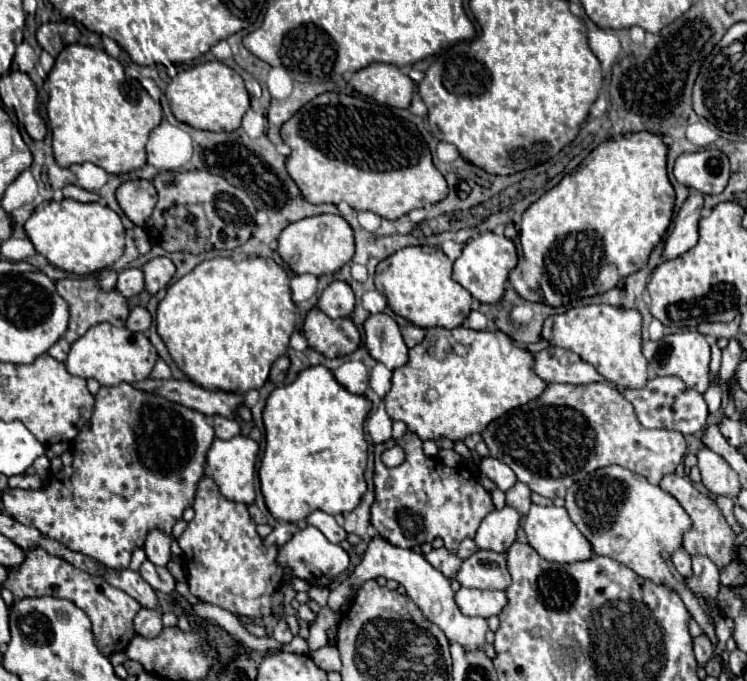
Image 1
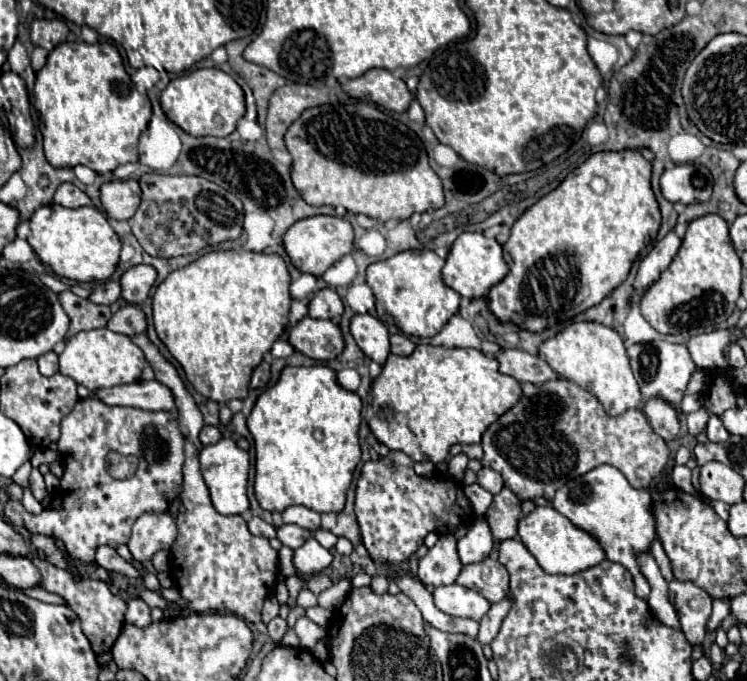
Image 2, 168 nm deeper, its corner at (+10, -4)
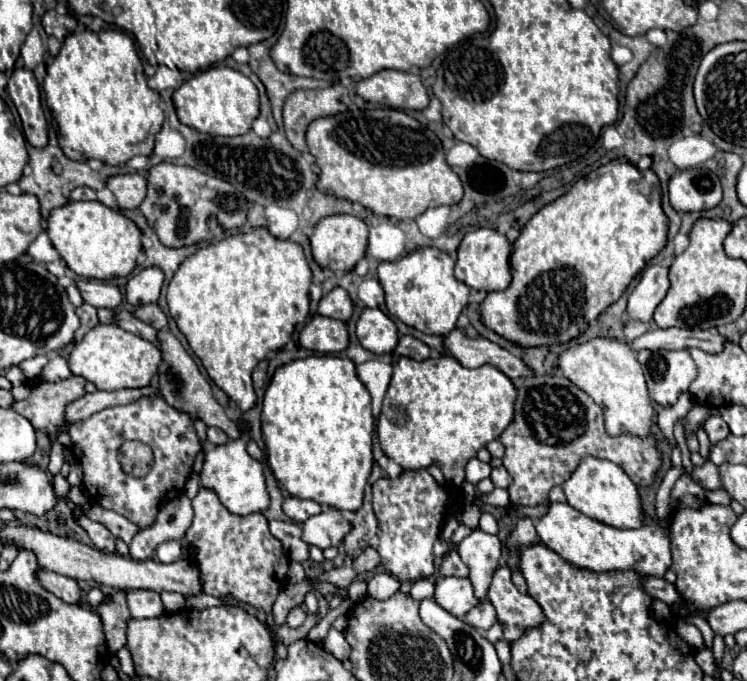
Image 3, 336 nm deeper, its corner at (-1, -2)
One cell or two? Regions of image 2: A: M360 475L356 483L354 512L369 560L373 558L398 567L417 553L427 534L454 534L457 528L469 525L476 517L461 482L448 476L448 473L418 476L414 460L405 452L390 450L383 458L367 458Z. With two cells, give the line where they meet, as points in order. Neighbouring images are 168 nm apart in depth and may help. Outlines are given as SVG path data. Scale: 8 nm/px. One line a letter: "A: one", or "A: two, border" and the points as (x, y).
A: one

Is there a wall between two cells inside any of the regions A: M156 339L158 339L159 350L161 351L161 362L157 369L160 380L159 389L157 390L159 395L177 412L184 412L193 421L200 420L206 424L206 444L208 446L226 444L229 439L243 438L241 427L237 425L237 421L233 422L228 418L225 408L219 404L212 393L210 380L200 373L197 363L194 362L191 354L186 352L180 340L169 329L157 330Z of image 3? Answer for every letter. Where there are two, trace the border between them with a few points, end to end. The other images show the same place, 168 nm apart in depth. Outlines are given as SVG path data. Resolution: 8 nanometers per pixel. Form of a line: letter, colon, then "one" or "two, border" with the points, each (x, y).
A: two, border (207, 427), (219, 427), (229, 438)

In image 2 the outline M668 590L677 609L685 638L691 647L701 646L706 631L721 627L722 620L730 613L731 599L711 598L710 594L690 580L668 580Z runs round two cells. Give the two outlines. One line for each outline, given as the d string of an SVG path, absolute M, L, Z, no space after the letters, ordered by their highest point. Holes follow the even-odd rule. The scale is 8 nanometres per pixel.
M668 580L668 590L677 609L677 615L685 638L691 647L701 646L711 617L713 598L690 580Z
M727 597L713 600L711 617L707 621L706 631L713 631L721 627L722 620L730 613L730 602L731 599Z

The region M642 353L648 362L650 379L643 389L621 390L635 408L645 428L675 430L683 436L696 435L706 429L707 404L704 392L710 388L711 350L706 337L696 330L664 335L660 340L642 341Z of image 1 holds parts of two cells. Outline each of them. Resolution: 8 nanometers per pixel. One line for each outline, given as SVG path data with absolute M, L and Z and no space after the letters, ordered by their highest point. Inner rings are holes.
M696 330L664 335L660 340L642 341L642 353L648 362L650 377L676 377L692 390L704 394L710 388L711 350L706 337Z
M650 377L643 389L621 390L626 400L635 408L639 422L645 428L675 430L683 436L696 435L706 429L707 404L703 394L684 385L676 377Z

